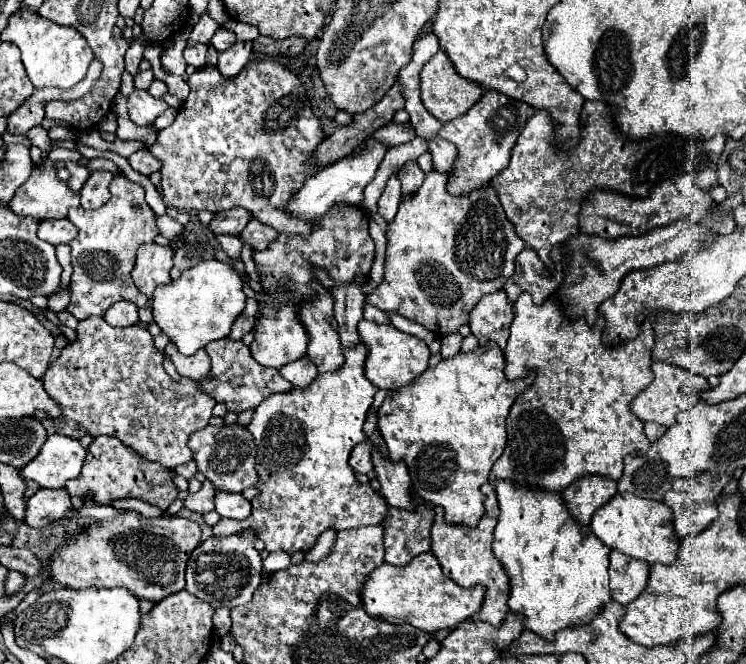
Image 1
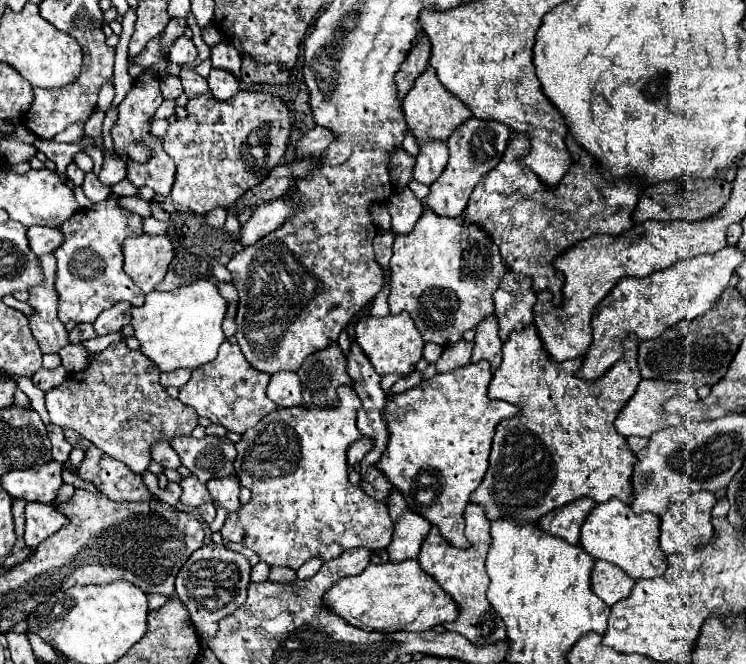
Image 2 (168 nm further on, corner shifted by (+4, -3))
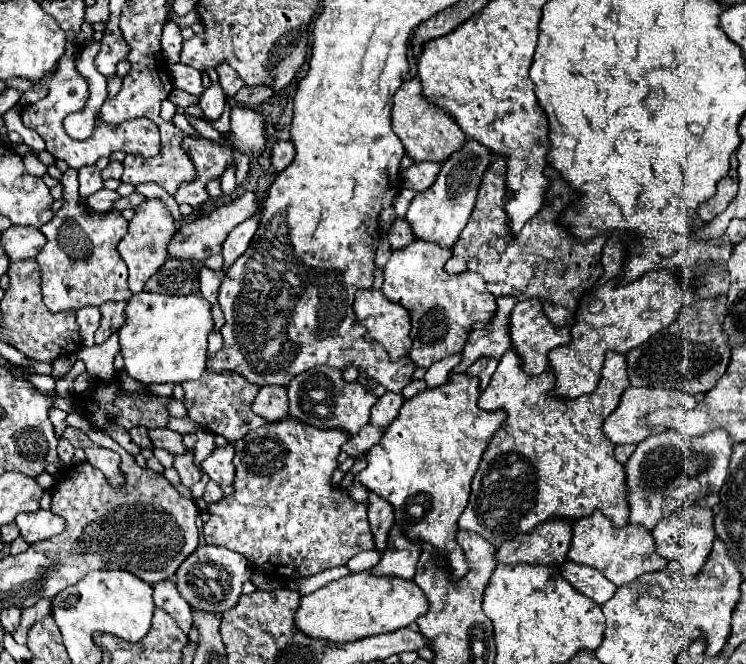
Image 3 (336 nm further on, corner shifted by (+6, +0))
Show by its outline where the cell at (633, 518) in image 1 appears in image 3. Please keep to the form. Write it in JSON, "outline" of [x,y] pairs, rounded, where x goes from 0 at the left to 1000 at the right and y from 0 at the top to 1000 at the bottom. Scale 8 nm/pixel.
{"outline":[[[796,768],[791,777],[783,777],[767,792],[767,822],[761,831],[761,843],[777,846],[804,858],[815,873],[826,883],[836,883],[855,870],[863,861],[887,858],[895,845],[879,833],[874,804],[853,789],[839,789],[834,795],[823,795],[820,783],[810,777],[804,768]]]}

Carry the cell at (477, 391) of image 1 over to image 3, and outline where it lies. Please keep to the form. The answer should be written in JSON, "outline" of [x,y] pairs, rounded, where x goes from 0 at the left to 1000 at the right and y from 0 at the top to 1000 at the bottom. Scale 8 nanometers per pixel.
{"outline":[[[606,563],[598,578],[571,584],[568,590],[552,596],[539,608],[536,623],[515,651],[509,669],[491,684],[493,702],[475,720],[477,726],[488,729],[493,738],[504,741],[528,762],[531,789],[542,798],[542,804],[550,804],[552,813],[563,810],[566,816],[576,816],[582,825],[587,825],[587,831],[598,837],[603,855],[609,855],[609,870],[622,867],[627,855],[625,834],[611,816],[614,780],[627,759],[630,726],[641,708],[646,684],[657,660],[668,648],[668,642],[678,633],[676,617],[654,620],[641,614],[638,608],[641,596],[643,596],[643,575],[638,566],[627,563]]]}

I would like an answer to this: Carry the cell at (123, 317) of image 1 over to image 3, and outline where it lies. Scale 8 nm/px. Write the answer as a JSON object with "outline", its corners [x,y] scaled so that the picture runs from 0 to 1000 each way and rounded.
{"outline":[[[153,455],[153,458],[139,458],[134,464],[137,482],[129,497],[129,518],[137,518],[150,500],[155,500],[166,488],[166,464],[169,455]]]}

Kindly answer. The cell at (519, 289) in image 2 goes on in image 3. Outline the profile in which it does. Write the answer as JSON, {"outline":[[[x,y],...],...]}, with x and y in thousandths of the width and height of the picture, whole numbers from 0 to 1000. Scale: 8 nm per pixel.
{"outline":[[[689,446],[665,449],[668,467],[662,479],[643,497],[633,497],[630,509],[619,527],[619,545],[606,560],[625,560],[625,554],[643,536],[670,539],[684,524],[684,470],[694,458]]]}

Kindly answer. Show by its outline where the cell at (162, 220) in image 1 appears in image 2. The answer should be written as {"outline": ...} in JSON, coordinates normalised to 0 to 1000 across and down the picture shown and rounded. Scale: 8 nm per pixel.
{"outline":[[[158,297],[161,300],[161,312],[172,315],[174,321],[182,321],[188,327],[201,327],[201,309],[198,303],[188,300],[188,297]]]}

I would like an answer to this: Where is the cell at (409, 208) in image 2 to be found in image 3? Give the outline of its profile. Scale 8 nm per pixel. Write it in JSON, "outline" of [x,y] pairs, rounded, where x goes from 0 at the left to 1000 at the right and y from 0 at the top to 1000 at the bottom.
{"outline":[[[531,328],[525,334],[525,340],[520,343],[517,349],[523,367],[525,367],[525,377],[534,377],[534,373],[542,373],[544,367],[550,367],[555,361],[555,352],[552,352],[552,343],[550,343],[550,334],[542,331],[542,328]]]}

